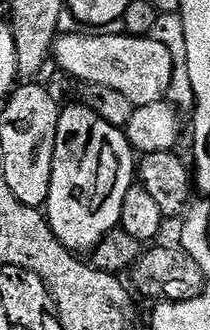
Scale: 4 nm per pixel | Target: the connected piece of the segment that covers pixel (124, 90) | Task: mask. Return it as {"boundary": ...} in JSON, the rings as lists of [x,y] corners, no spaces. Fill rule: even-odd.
{"boundary":[[[119,32],[119,34],[82,33],[86,34],[63,33],[54,43],[52,58],[55,63],[58,61],[58,66],[64,73],[79,78],[86,86],[103,86],[112,92],[120,92],[120,96],[127,98],[135,108],[156,104],[169,95],[172,76],[176,73],[172,52],[168,52],[168,48],[164,48],[164,44],[160,44],[153,36],[132,38],[125,32]]]}

